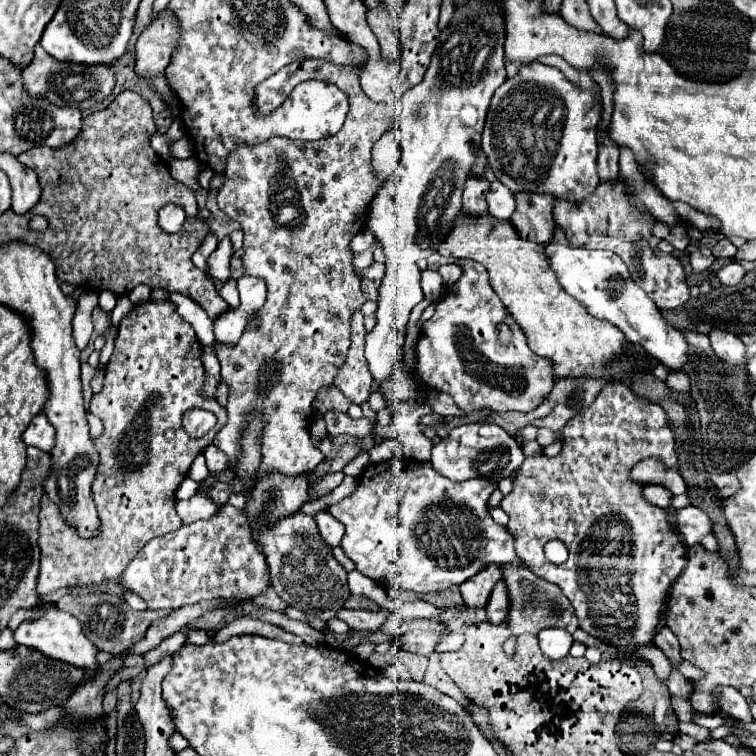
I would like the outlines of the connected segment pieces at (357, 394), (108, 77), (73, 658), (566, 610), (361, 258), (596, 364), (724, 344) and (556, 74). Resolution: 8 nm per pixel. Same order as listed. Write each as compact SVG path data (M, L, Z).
M355 312L351 320L351 348L347 354L345 364L339 368L335 376L335 386L353 402L363 404L369 398L369 386L371 376L369 368L365 364L365 326L363 326L363 314Z
M41 44L35 48L35 58L25 68L23 72L25 88L33 96L45 96L51 104L57 106L71 106L71 108L93 108L97 102L103 102L107 96L113 94L115 88L115 64L95 64L95 66L85 66L85 64L73 64L73 62L59 62L53 56L49 56Z
M47 606L45 616L41 616L39 620L21 624L15 630L15 640L17 640L17 644L35 648L37 652L41 652L41 654L45 654L45 656L49 656L53 660L73 664L77 668L97 668L99 648L91 640L87 640L87 636L81 630L81 622L75 620L75 616L59 610L57 606Z
M521 562L507 564L501 570L503 570L503 580L507 582L509 596L511 596L511 608L509 608L509 616L507 616L511 636L519 636L519 634L527 634L527 632L537 634L543 628L563 628L563 630L569 630L571 634L575 632L577 618L575 618L573 606L569 604L565 594L555 584L541 580Z
M375 240L375 242L373 242L373 246L371 246L371 248L367 248L365 252L355 254L353 266L355 266L355 270L357 270L357 272L361 272L363 268L367 268L367 266L371 266L371 264L373 264L373 250L375 250L375 246L377 246L377 240Z
M493 216L457 218L455 228L439 246L439 254L447 258L469 258L483 264L489 272L495 294L505 304L507 312L519 324L527 336L527 344L535 354L545 356L553 364L553 376L557 378L605 378L629 382L629 372L635 366L649 370L645 360L633 358L629 344L619 328L599 318L593 318L581 302L569 296L557 276L549 268L543 244L521 240L509 222L495 220Z
M713 328L709 332L709 340L711 340L711 346L713 346L715 354L721 360L725 360L727 364L739 364L743 360L743 356L745 356L745 344L733 332Z
M523 64L519 72L513 78L507 78L501 88L493 94L493 100L489 104L485 128L481 134L481 148L489 158L489 166L493 168L495 176L511 190L511 192L541 192L541 194L551 194L555 198L563 198L569 202L581 202L587 198L597 186L599 186L599 174L597 174L597 124L601 120L601 102L595 98L591 90L581 90L575 84L571 84L557 68L543 66L543 64Z

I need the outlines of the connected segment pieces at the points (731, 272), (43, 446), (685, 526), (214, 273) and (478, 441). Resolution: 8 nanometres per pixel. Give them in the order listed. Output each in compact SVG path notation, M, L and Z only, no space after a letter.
M731 262L731 264L727 264L727 266L723 266L717 274L715 274L717 278L719 278L719 282L721 282L721 286L737 286L741 280L743 280L743 276L745 276L745 270L743 270L743 266L741 264L737 264L737 262Z
M37 414L23 432L23 442L27 446L35 446L39 450L49 452L55 444L55 428L49 424L49 420L43 414Z
M687 506L675 512L675 528L681 534L683 542L687 546L693 546L701 542L703 536L711 534L711 520L703 510L695 506Z
M223 238L215 252L209 256L209 276L213 280L219 280L219 282L225 282L229 280L229 258L233 254L233 248L231 248L231 240L229 238Z
M475 422L475 424L463 424L453 428L447 438L435 444L431 454L431 464L439 474L447 476L453 482L463 482L471 478L499 482L523 464L523 452L517 440L511 434L507 434L501 426Z

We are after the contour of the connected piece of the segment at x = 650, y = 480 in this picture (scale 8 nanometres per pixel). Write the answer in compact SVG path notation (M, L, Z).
M657 458L639 460L635 464L635 468L629 472L629 476L633 482L639 482L643 486L649 486L649 484L663 486L671 494L687 492L687 486L685 486L681 474L675 468L665 468L665 464L661 464L661 460L657 460Z

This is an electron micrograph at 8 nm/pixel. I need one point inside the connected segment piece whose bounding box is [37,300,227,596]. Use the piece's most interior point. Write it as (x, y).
(155, 372)

